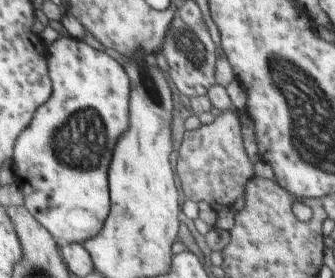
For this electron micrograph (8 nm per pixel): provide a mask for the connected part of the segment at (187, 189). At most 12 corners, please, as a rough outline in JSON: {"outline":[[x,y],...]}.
{"outline":[[233,106],[183,131],[184,197],[231,205],[253,176]]}

